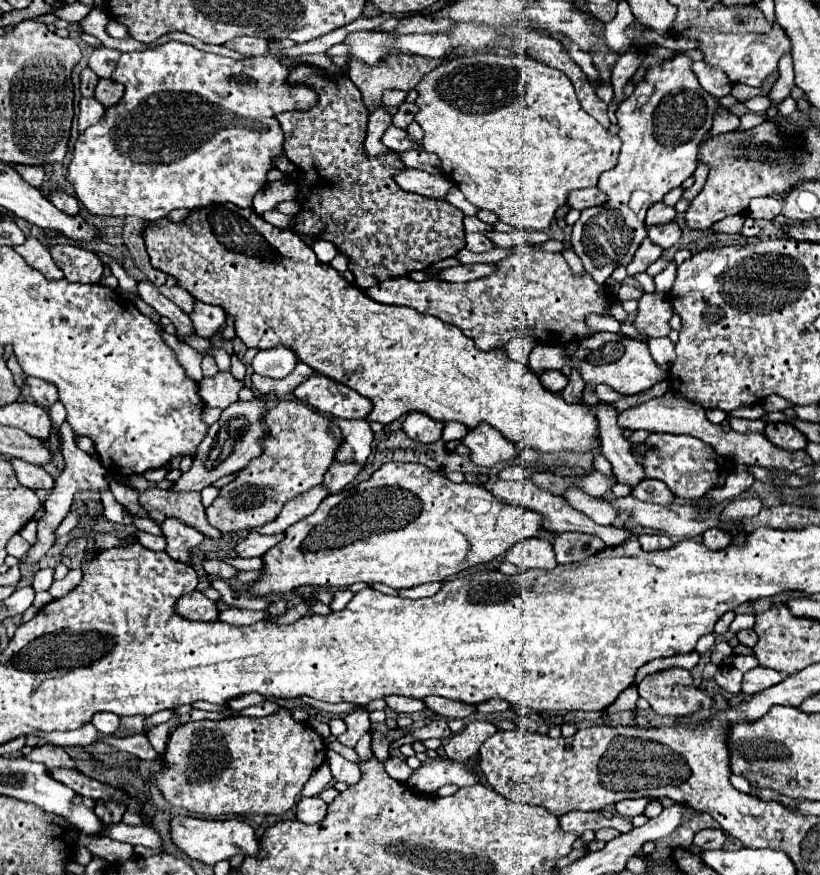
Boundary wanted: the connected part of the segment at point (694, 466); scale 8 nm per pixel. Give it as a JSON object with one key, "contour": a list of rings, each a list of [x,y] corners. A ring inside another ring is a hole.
{"contour":[[[651,433],[645,441],[647,451],[639,455],[639,463],[645,471],[645,479],[663,481],[675,497],[699,499],[707,491],[723,487],[725,477],[731,469],[731,461],[717,455],[711,445],[695,439],[691,435],[671,435],[671,433]]]}

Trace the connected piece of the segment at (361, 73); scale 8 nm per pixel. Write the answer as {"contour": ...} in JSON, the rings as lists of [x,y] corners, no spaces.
{"contour":[[[393,53],[389,57],[385,57],[381,61],[381,65],[365,65],[363,61],[349,57],[347,65],[349,65],[349,79],[353,83],[357,83],[357,87],[363,93],[363,101],[367,105],[369,111],[375,111],[377,107],[381,107],[381,95],[385,89],[403,89],[403,91],[411,91],[417,87],[417,83],[429,73],[433,71],[437,65],[445,63],[447,57],[441,57],[439,61],[433,61],[429,57],[415,57],[415,55],[407,55],[407,53]]]}

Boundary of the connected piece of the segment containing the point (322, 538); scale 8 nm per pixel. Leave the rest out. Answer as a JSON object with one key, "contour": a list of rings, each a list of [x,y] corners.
{"contour":[[[385,463],[367,481],[325,497],[311,515],[291,525],[285,531],[285,539],[265,553],[263,577],[253,581],[249,591],[261,597],[269,593],[283,595],[301,585],[347,589],[357,581],[381,581],[393,589],[409,589],[429,581],[445,581],[465,569],[497,559],[523,539],[549,539],[549,533],[543,533],[541,519],[541,513],[519,505],[507,505],[483,485],[467,481],[453,483],[425,465]]]}

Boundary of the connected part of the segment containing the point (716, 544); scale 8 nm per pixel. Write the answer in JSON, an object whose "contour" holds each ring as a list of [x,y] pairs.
{"contour":[[[707,529],[703,533],[703,545],[709,547],[709,549],[725,549],[729,543],[733,541],[731,533],[723,531],[723,529]]]}

